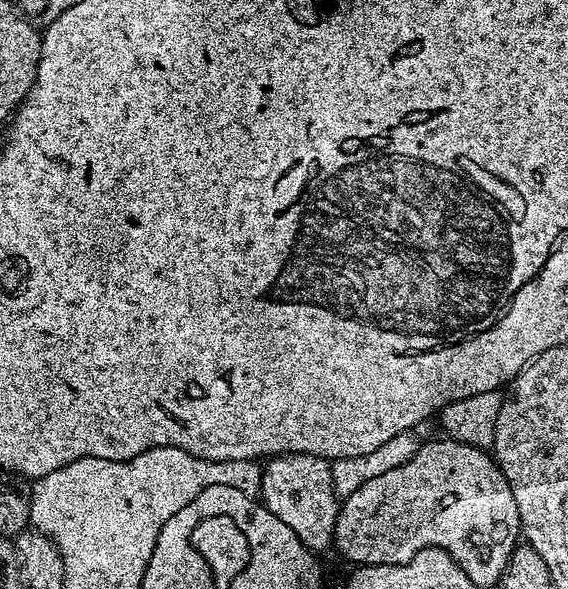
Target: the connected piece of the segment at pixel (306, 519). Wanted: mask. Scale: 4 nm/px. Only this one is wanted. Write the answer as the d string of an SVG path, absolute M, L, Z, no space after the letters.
M275 456L265 461L262 468L260 503L288 526L315 554L321 554L334 543L334 527L340 507L340 497L334 490L330 474L331 461L318 456Z

